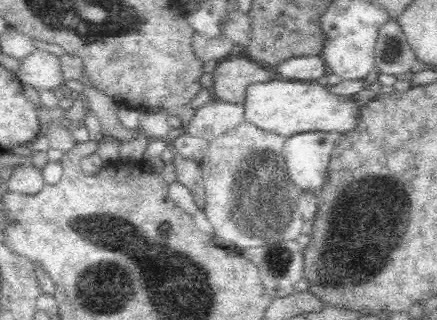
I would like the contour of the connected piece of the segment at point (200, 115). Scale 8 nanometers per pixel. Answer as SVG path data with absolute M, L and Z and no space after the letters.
M215 98L212 102L197 108L192 122L184 132L210 140L244 121L246 121L246 109L243 105Z

